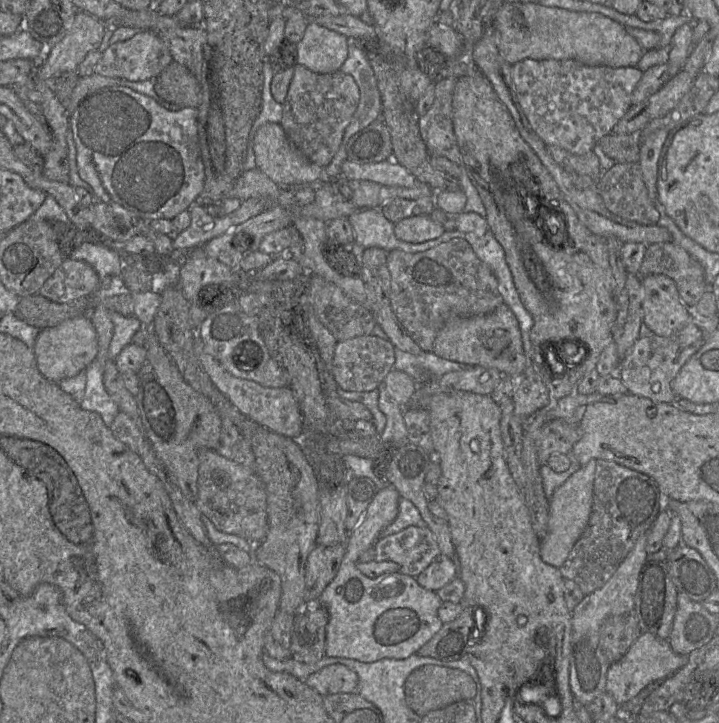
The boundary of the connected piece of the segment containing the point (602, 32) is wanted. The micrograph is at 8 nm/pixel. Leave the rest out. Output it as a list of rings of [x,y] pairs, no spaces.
[[[504,1],[492,25],[499,53],[510,65],[525,59],[573,59],[588,66],[635,67],[645,52],[623,25],[599,13]]]

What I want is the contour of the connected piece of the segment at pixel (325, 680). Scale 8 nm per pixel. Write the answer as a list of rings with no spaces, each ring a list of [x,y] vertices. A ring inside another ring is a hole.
[[[337,663],[310,674],[304,682],[324,697],[330,694],[356,691],[358,676],[348,667]]]

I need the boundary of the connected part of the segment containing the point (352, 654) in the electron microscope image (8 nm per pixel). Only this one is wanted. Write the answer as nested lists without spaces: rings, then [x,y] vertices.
[[[390,484],[378,490],[359,524],[348,533],[340,568],[315,603],[324,607],[329,615],[326,625],[325,656],[349,658],[364,663],[384,658],[405,659],[417,653],[443,624],[437,613],[442,603],[441,599],[436,592],[421,587],[415,577],[400,572],[384,572],[375,578],[369,578],[356,567],[360,554],[373,546],[381,531],[396,518],[400,497],[397,489]]]

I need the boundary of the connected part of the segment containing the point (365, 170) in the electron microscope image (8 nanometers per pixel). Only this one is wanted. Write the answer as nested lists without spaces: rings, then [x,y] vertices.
[[[347,159],[341,167],[341,176],[349,180],[367,180],[387,186],[413,187],[419,181],[394,159],[377,163],[358,163]]]

